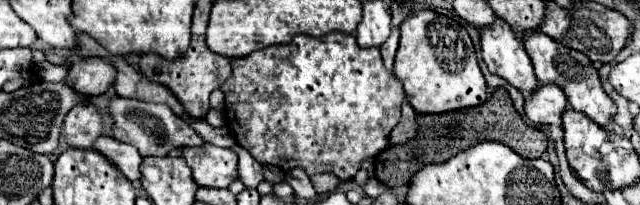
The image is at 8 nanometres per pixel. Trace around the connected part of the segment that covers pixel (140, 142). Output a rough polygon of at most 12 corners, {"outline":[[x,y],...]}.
{"outline":[[114,96],[110,136],[142,158],[204,144],[166,104]]}

